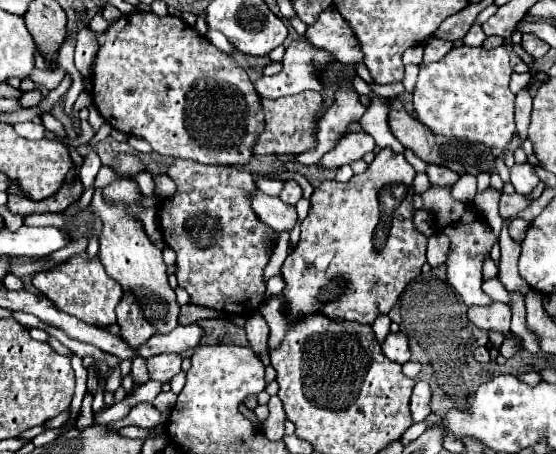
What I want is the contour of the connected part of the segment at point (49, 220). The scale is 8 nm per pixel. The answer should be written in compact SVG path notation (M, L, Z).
M43 213L43 215L29 215L29 217L25 217L25 225L55 225L55 227L67 229L67 221L61 217L61 213Z

